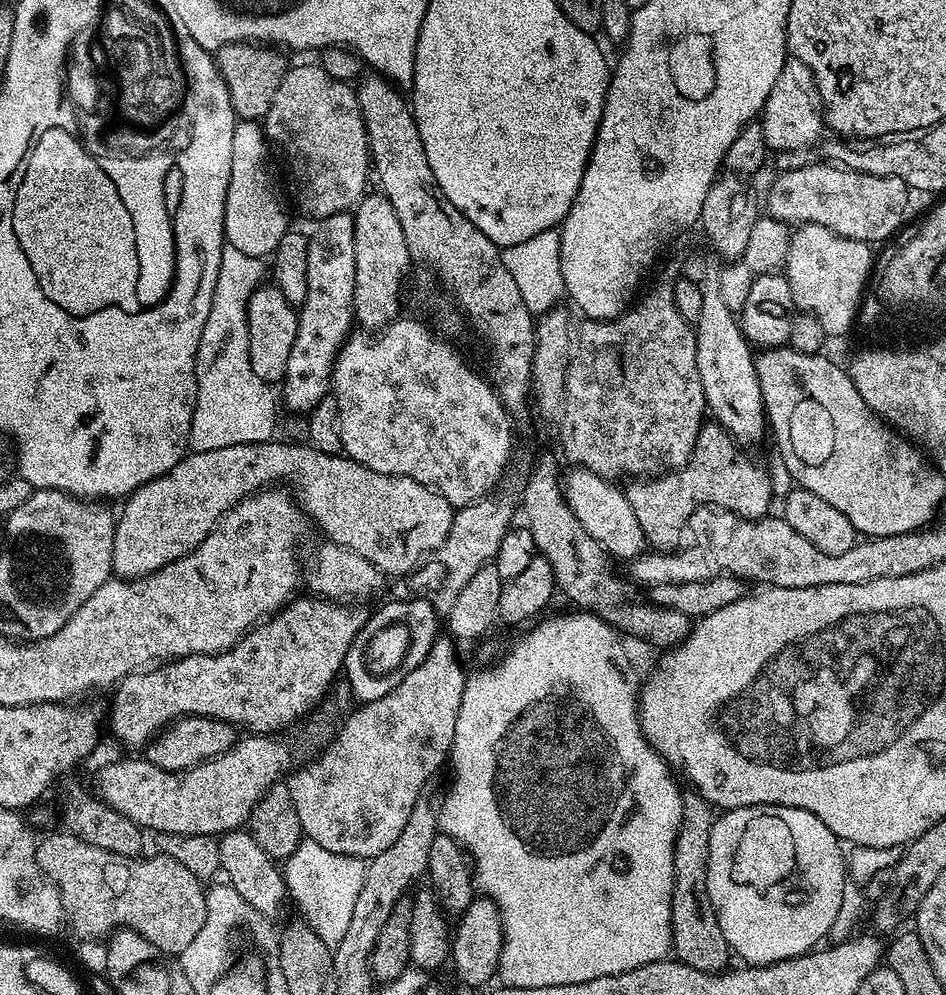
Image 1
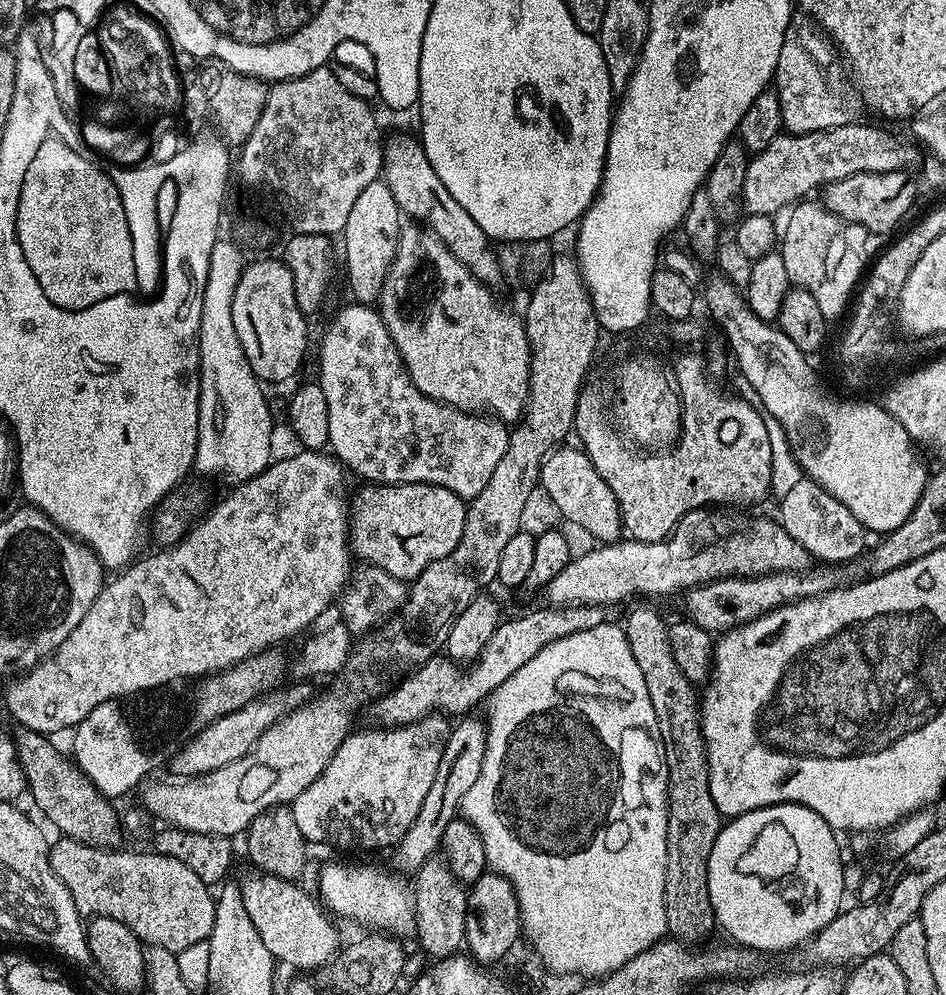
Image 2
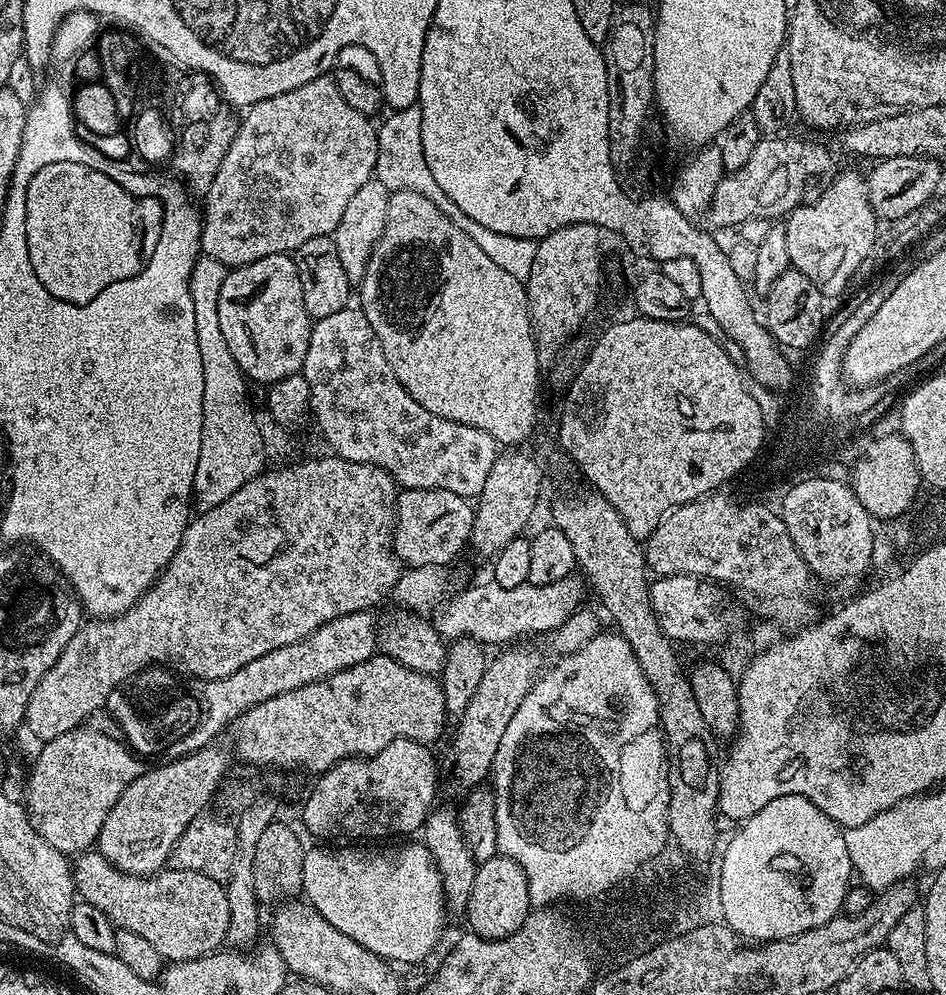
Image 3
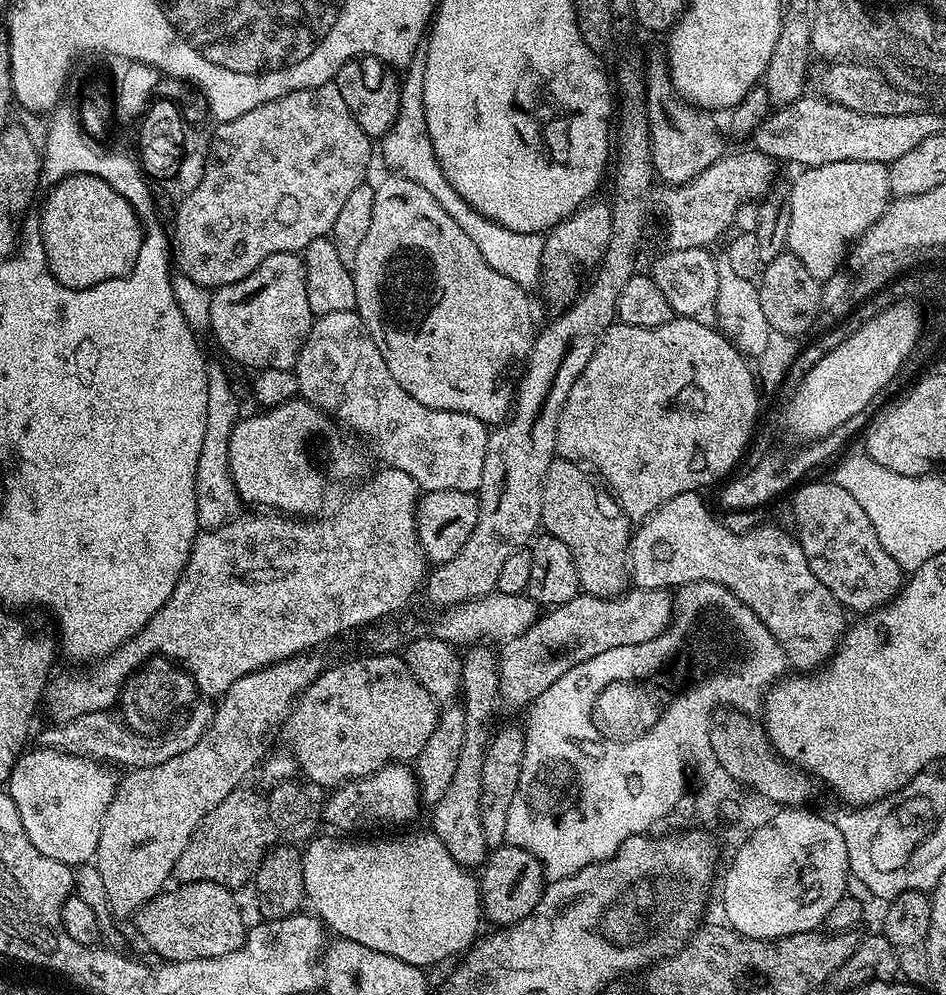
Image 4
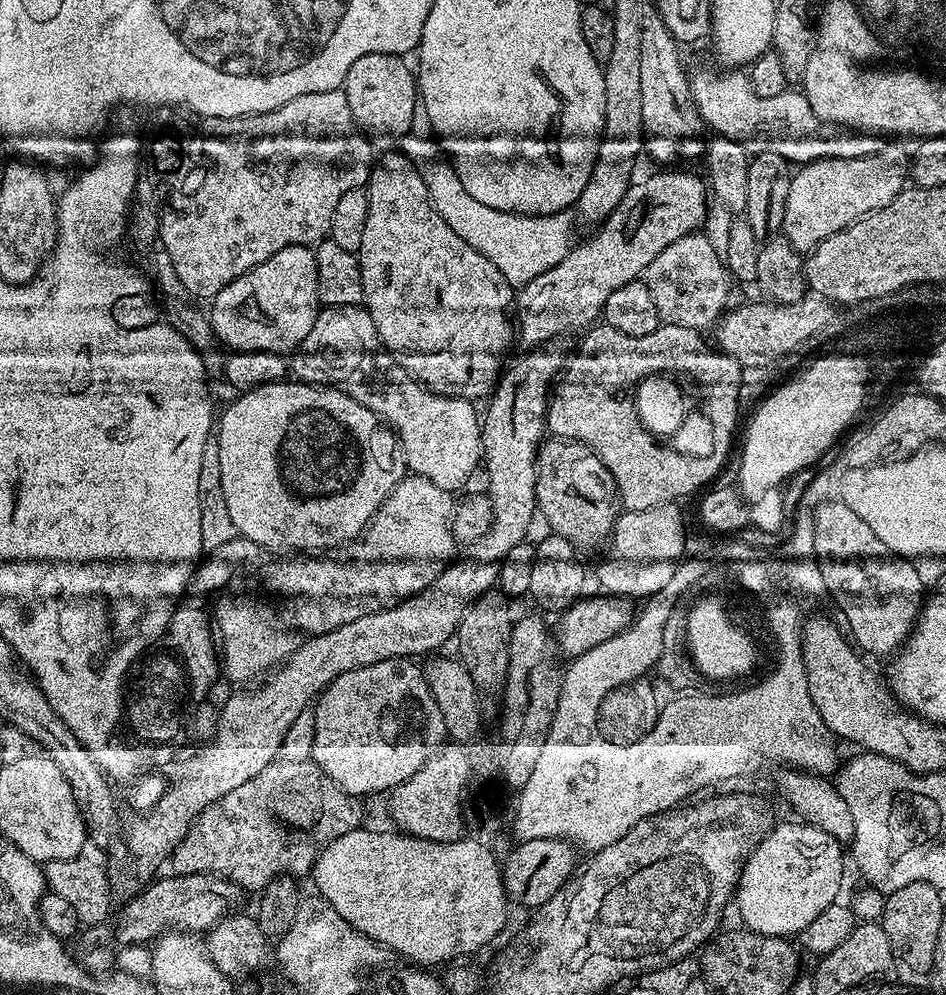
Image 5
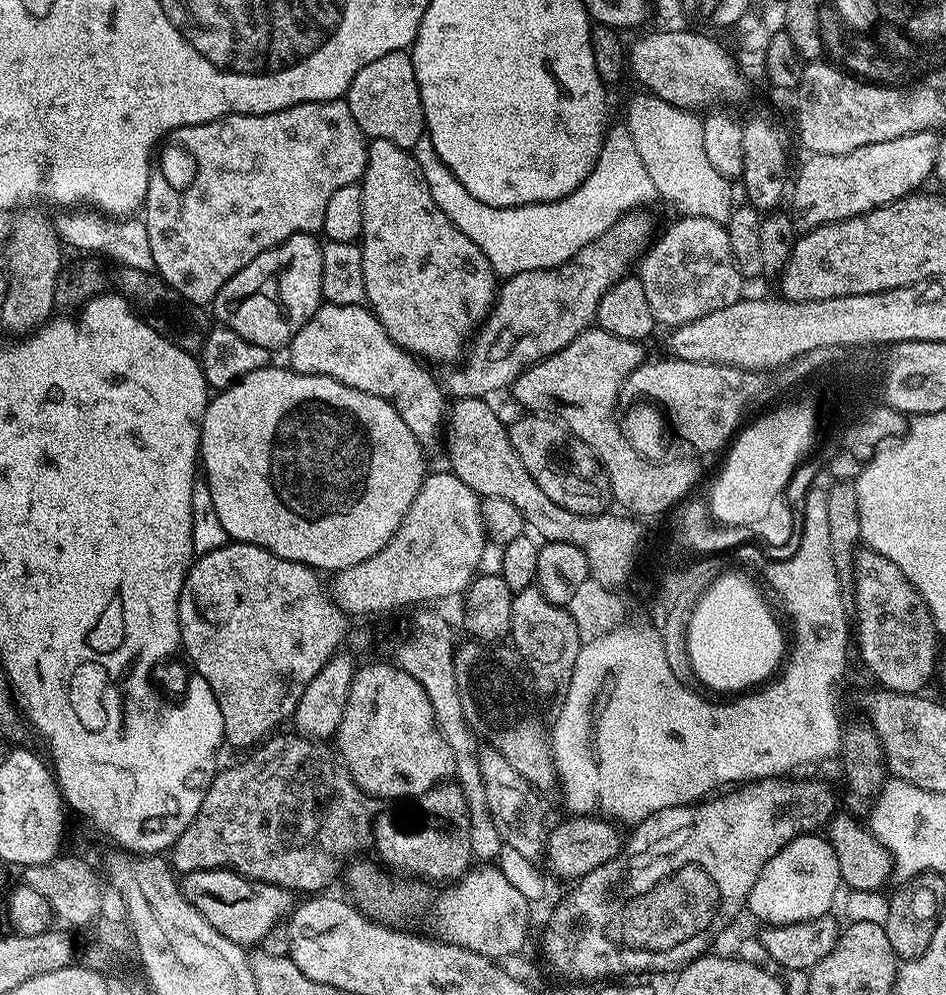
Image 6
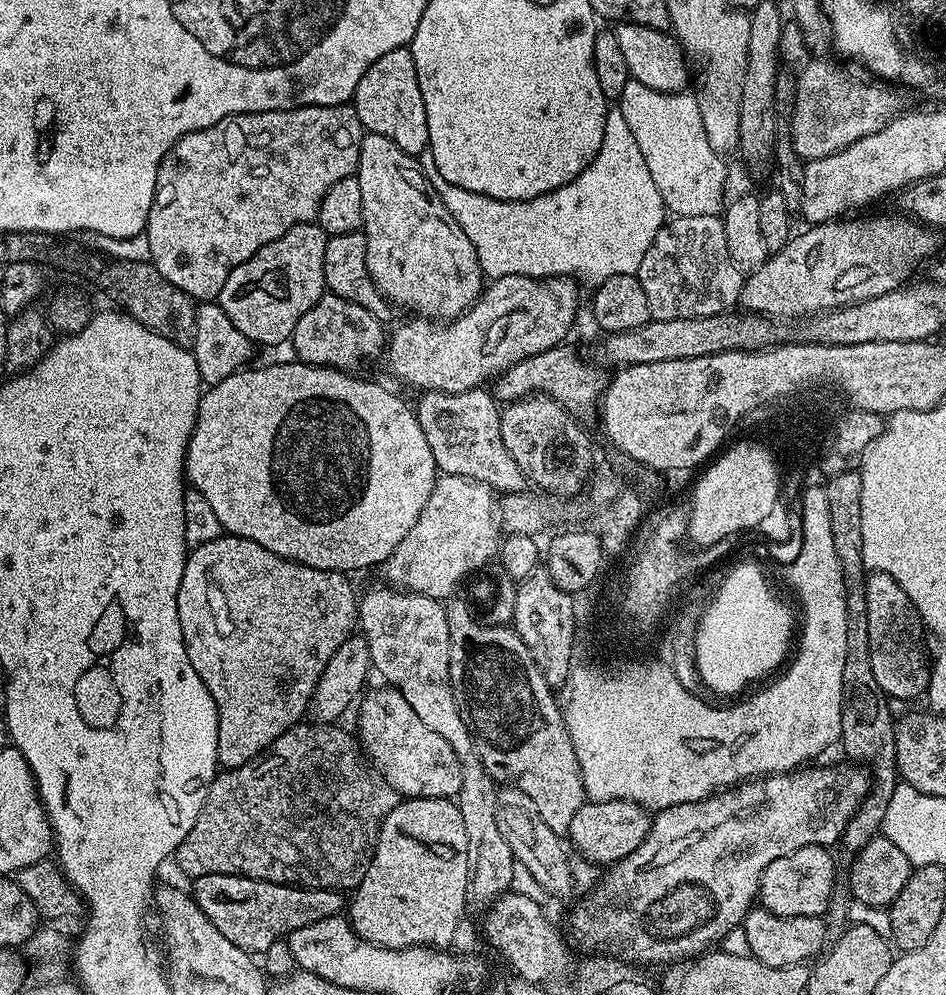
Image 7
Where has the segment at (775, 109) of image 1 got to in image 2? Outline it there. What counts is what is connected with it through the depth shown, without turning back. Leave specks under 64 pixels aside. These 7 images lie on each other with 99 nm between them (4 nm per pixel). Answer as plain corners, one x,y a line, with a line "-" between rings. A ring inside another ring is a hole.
807,14
793,15
782,42
782,54
778,54
774,77
774,91
782,106
782,122
791,135
834,130
834,126
853,123
856,108
840,69
837,49
823,27

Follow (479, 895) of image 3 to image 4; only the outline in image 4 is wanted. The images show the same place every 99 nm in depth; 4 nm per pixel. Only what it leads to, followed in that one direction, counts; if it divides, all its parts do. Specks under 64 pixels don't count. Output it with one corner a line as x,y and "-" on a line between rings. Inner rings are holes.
507,842
491,849
479,873
480,907
483,915
493,920
493,925
507,926
522,922
538,906
546,887
544,867
534,854

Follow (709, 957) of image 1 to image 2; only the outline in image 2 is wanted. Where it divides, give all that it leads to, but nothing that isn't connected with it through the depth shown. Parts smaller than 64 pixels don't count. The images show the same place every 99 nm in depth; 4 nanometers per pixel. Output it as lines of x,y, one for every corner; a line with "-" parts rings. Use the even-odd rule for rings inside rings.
640,602
640,605
633,610
632,613
625,615
622,620
622,627
626,638
630,642
630,650
634,662
638,662
638,666
642,670
642,675
646,680
646,689
650,694
650,702
654,706
654,714
656,720
660,723
660,741
664,743
664,757
668,763
668,825
666,826
666,854
668,861
666,862
666,894
664,895
664,905
666,906
666,922
668,923
669,933
675,939
689,945
696,946
701,942
707,941
712,931
717,931
718,925
716,915
714,914
714,906
710,906
710,886
708,885
708,867
710,866
710,850
714,850
714,842
718,838
722,827
722,817
718,806
714,806
714,794
710,794
710,770
708,769
708,755
706,754
706,742
704,735
700,729
700,700
698,699
697,689
686,678
686,674
678,666
678,662
674,662
674,654
672,653
672,640
668,636
669,625
664,624
664,620
651,608
650,605
644,604
648,602

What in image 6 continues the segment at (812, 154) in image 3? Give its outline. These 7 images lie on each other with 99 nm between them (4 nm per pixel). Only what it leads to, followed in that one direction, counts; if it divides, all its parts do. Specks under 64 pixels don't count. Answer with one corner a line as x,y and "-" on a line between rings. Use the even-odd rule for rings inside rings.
627,212
618,223
610,226
610,230
582,246
578,254
556,268
530,270
507,277
499,285
492,311
467,353
468,365
461,372
454,373
448,384
446,380
447,391
451,395
453,392
453,397
465,400
491,397
491,392
511,389
512,383
531,364
553,356
574,342
574,338
595,321
602,294
606,294
614,282
629,275
632,259
634,264
649,247
653,239
652,220
644,212

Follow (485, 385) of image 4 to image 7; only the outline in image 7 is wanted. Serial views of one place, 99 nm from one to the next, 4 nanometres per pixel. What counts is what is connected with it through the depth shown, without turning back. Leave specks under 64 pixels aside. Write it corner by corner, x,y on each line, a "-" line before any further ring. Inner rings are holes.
364,132
360,137
358,166
354,175
358,178
358,186
362,186
366,270
370,270
370,278
384,299
397,309
405,308
408,314
441,322
454,320
467,312
484,291
486,277
470,238
462,234
462,226
450,218
450,210
446,210
438,194
432,191
431,184
418,167
417,157
398,150
398,146
394,146
390,138
382,138
382,134

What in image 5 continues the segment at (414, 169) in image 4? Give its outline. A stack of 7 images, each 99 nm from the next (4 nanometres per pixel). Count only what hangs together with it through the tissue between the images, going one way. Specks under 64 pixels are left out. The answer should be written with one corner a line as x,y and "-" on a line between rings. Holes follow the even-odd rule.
422,106
414,110
414,122
410,122
410,130
400,137
399,151
422,174
422,182
426,182
428,196
432,200
434,210
442,214
442,222
466,242
466,246
474,246
482,258
490,258
498,270
502,270
502,278
513,286
523,286
538,274
546,274
558,262
566,258
566,254
574,247
572,240
571,211
556,212
552,216
523,216
517,212
494,210
494,206
485,206
478,198
466,194
462,186
462,178
452,168
452,162
444,155
436,132
430,126
430,118

